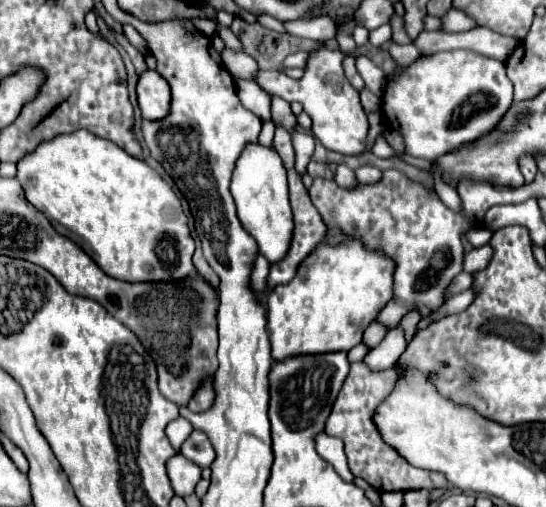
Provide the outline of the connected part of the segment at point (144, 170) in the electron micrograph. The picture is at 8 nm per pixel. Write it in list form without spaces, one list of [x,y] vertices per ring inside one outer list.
[[[78,129],[42,141],[32,153],[26,153],[16,163],[16,167],[16,179],[20,181],[26,199],[46,215],[46,219],[60,235],[66,235],[78,243],[104,273],[112,275],[114,279],[132,283],[168,279],[176,281],[192,273],[194,239],[190,237],[188,219],[180,207],[178,197],[154,169],[150,169],[142,159],[128,155],[116,143],[96,137],[90,131]]]

